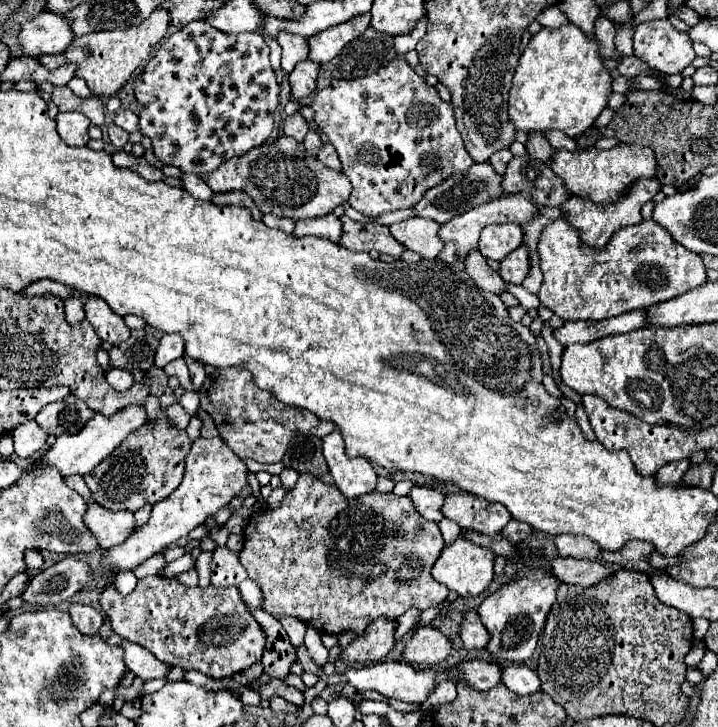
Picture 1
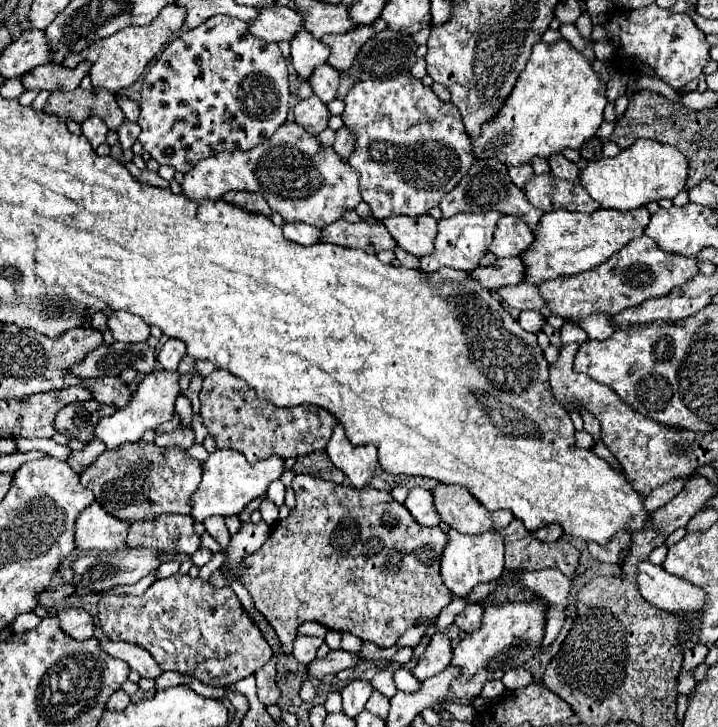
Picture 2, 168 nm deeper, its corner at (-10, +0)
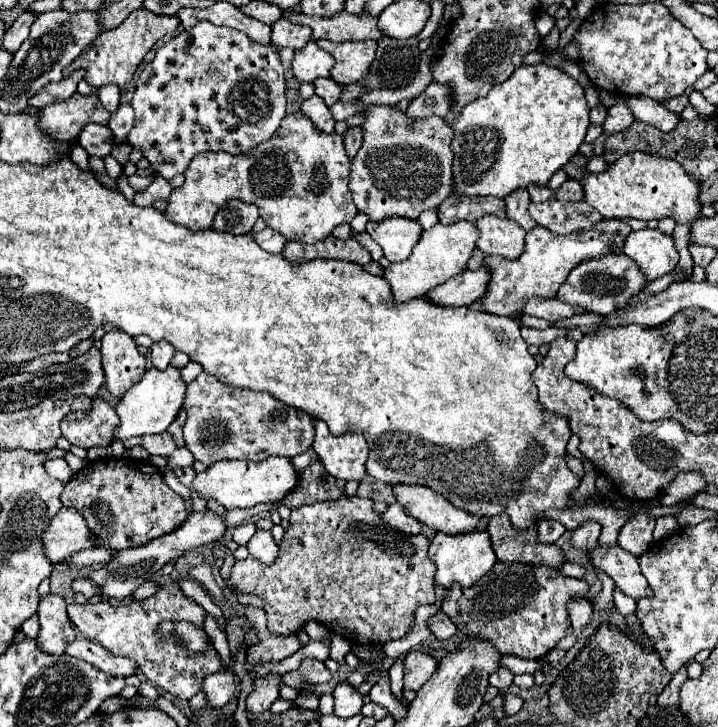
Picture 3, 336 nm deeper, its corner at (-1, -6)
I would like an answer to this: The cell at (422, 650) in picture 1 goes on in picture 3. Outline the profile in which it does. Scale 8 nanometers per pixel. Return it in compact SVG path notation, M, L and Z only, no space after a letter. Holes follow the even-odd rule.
M413 650L405 656L405 676L403 676L403 688L419 690L437 670L437 660L431 654L423 654L419 650Z

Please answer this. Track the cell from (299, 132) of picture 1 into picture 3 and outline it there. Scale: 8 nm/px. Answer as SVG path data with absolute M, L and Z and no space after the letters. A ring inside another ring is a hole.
M311 96L309 100L305 100L305 102L301 104L299 112L301 112L305 118L309 118L309 120L315 124L315 128L323 130L325 134L331 134L331 132L333 132L335 120L333 120L329 108L325 106L325 102L323 102L319 96Z

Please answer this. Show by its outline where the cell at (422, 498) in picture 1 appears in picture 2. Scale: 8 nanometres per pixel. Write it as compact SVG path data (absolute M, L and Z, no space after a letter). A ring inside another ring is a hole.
M412 488L404 506L414 516L414 520L422 526L438 526L440 516L436 516L436 508L432 508L432 492L424 488Z

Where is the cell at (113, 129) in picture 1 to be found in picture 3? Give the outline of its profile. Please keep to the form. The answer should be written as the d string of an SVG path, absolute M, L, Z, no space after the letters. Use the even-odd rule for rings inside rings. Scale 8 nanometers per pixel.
M121 104L119 110L111 114L111 120L109 120L109 128L113 132L115 144L123 144L131 126L133 126L133 108L129 104Z

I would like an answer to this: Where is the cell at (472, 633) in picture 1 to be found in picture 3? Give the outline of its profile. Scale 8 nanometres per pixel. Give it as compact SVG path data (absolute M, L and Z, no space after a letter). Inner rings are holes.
M437 612L433 618L429 618L429 626L433 630L433 634L441 640L449 640L451 636L457 634L457 626L451 624L451 618L447 618L447 614Z

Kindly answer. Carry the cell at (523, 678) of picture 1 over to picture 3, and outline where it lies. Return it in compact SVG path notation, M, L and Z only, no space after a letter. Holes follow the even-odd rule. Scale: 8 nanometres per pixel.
M499 668L495 674L489 676L489 682L491 682L491 686L499 688L501 692L505 692L513 684L513 672L509 672L507 668Z

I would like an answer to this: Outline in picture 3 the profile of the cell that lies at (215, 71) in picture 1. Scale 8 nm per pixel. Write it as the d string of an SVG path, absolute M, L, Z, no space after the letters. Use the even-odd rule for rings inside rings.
M199 22L189 32L173 36L163 42L155 58L139 76L133 102L135 124L129 132L129 146L139 150L155 170L155 174L171 180L183 174L193 156L201 152L229 152L245 154L259 142L269 140L285 116L285 78L279 52L271 46L251 42L247 34L211 22Z

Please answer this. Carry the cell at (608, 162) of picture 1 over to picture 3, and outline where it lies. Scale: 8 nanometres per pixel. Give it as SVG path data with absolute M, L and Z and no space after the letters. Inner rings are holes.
M631 152L609 164L605 172L589 174L583 180L585 202L593 206L603 218L639 218L639 220L661 220L671 216L677 224L691 222L699 216L699 184L687 176L683 166L671 158L651 156L647 152Z

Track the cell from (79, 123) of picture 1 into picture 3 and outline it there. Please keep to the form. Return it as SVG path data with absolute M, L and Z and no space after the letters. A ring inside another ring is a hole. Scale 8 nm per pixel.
M87 124L79 134L79 144L91 154L91 156L107 156L113 148L113 136L111 130L103 124Z

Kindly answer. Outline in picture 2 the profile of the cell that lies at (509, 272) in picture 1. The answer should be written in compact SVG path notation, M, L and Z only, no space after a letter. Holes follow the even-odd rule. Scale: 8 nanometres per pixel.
M500 258L492 266L478 266L470 272L474 280L478 280L486 290L496 294L500 288L510 284L520 284L524 278L522 262L518 258Z

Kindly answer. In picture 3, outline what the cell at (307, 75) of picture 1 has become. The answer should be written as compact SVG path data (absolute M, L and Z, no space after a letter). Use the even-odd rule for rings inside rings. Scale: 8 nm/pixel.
M317 78L313 84L315 84L315 94L319 98L323 98L323 102L327 106L333 106L339 100L341 86L335 80L331 80L331 78Z

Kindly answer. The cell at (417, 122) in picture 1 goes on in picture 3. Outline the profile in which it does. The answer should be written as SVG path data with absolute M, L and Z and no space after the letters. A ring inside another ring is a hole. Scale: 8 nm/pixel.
M367 104L357 114L363 116L363 144L351 160L349 188L359 212L375 222L393 216L417 220L421 212L449 198L453 192L453 130L443 118L407 118L389 104Z

